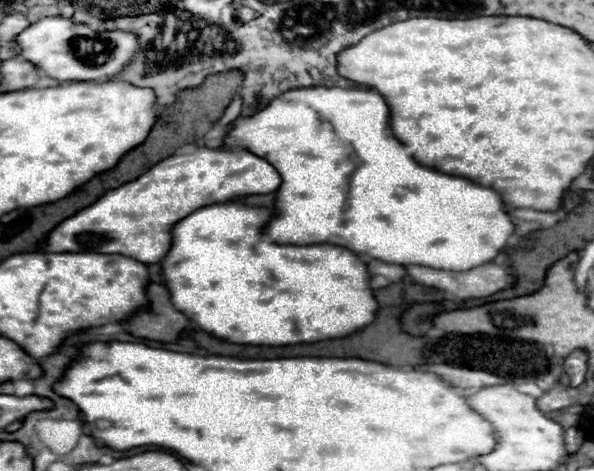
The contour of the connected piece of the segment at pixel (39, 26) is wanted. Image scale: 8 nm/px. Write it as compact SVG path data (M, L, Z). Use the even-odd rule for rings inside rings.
M46 17L32 23L18 39L22 57L58 81L104 81L122 73L140 51L140 41L128 31L92 31L88 25L64 17Z

